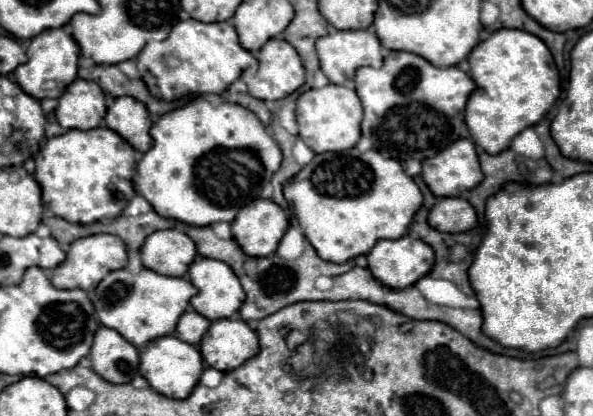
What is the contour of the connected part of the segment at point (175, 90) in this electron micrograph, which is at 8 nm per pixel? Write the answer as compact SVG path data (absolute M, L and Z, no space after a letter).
M189 18L177 22L165 40L149 42L135 58L135 64L153 96L173 100L183 94L221 94L245 68L255 68L257 60L239 46L233 22L205 24Z

